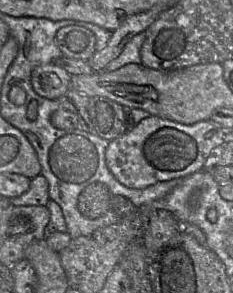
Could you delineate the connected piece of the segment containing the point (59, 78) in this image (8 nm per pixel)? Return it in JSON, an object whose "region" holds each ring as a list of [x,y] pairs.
{"region":[[[55,63],[37,66],[31,74],[31,85],[41,97],[58,100],[70,88],[71,76]]]}

